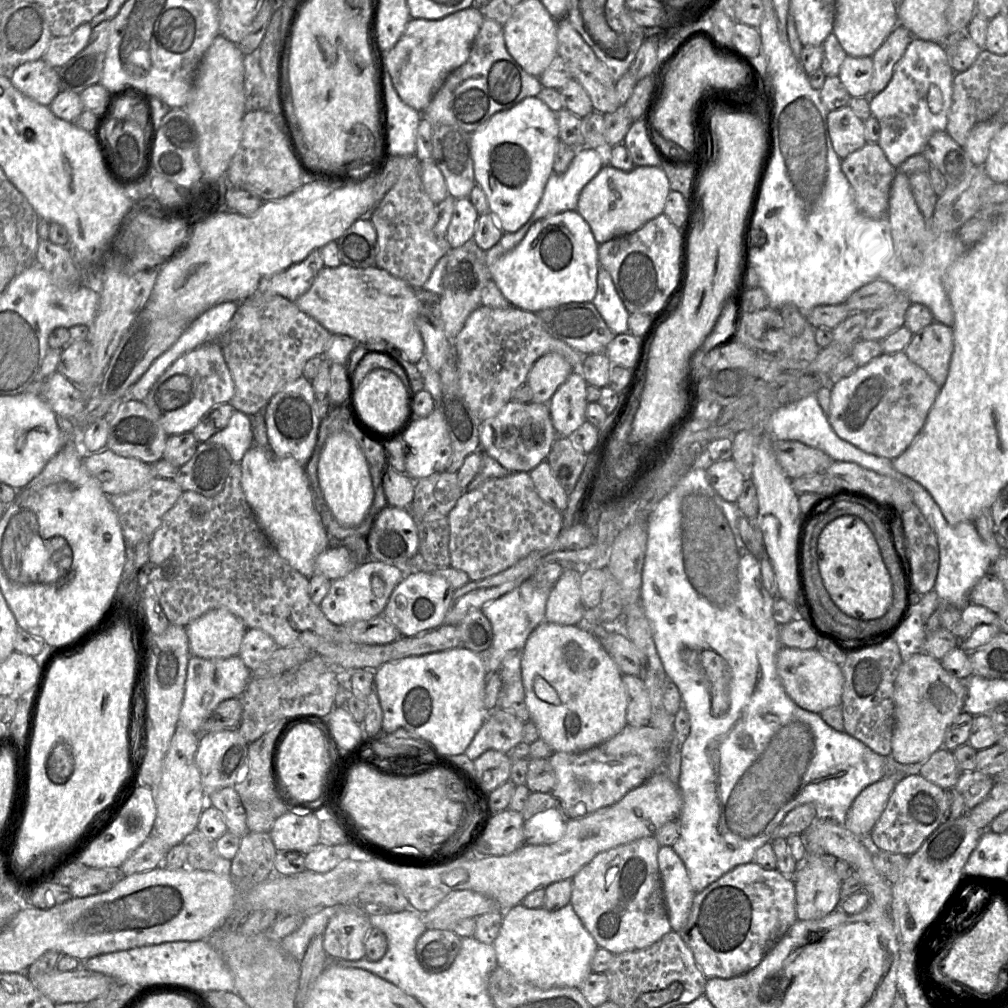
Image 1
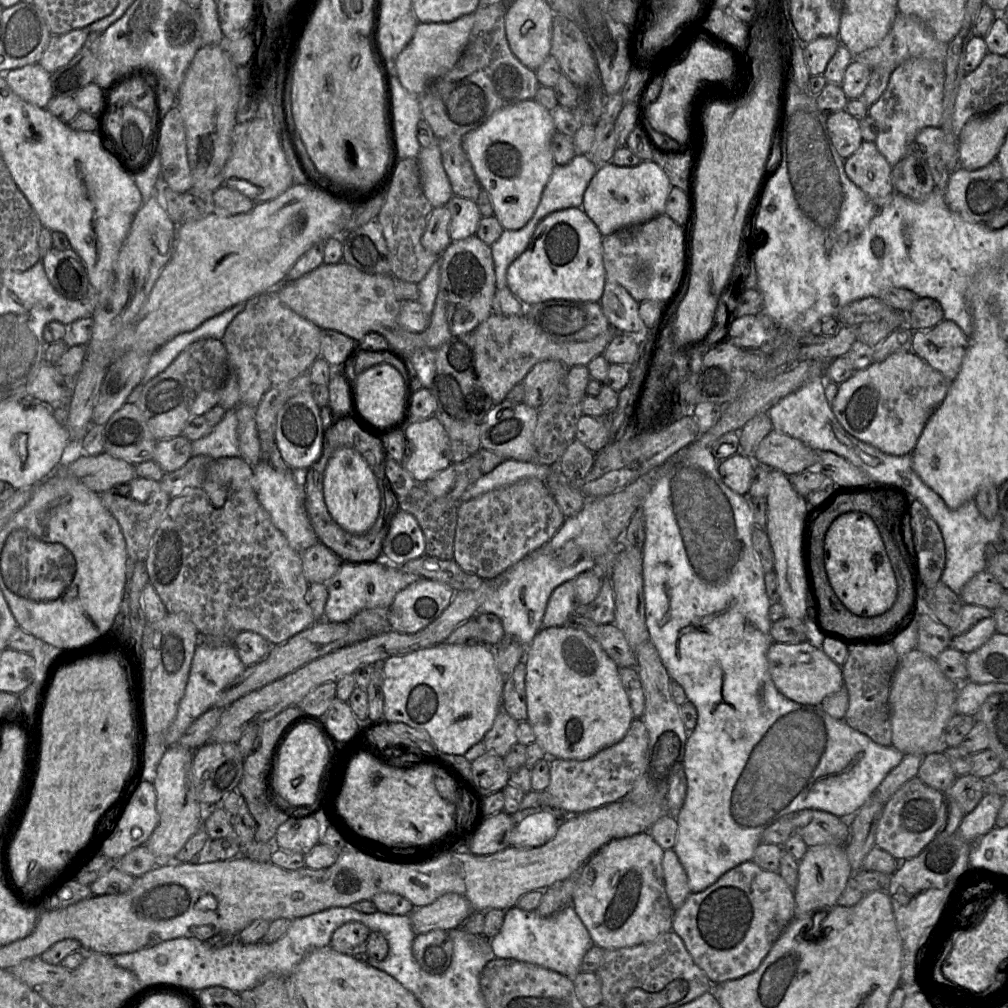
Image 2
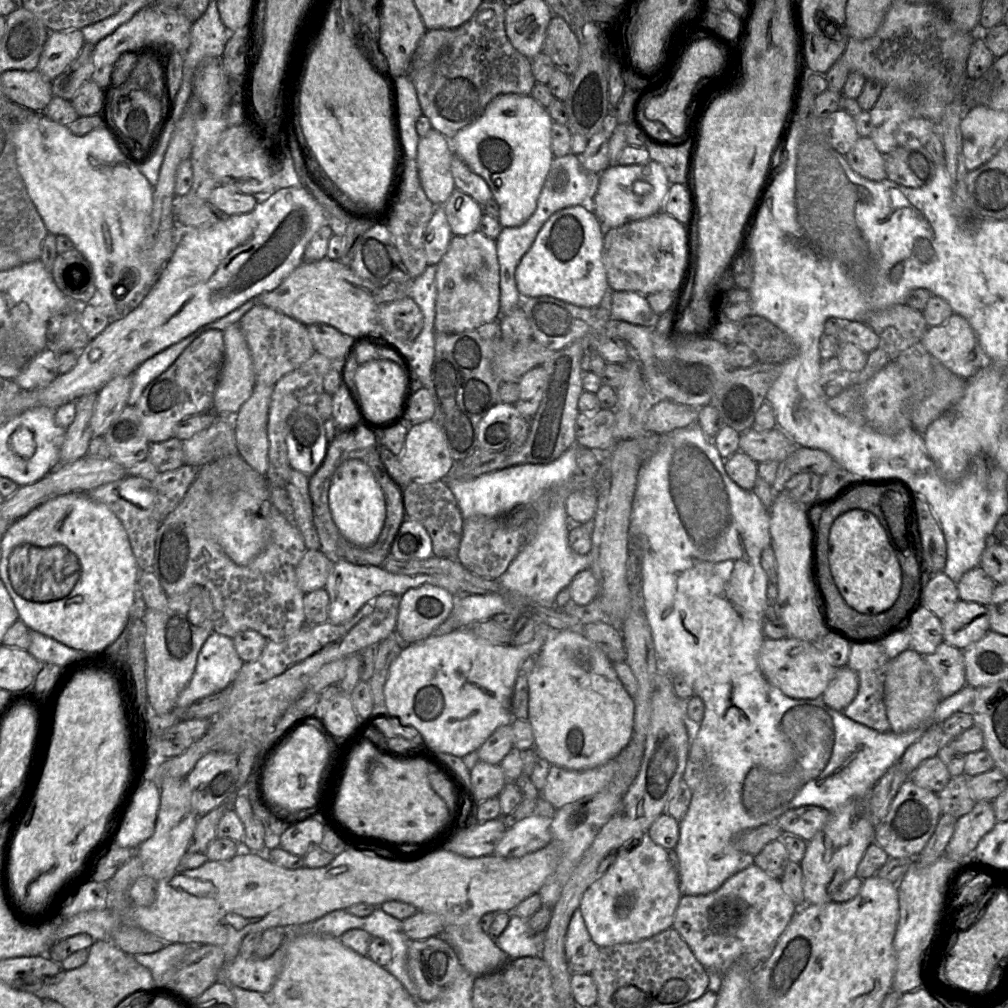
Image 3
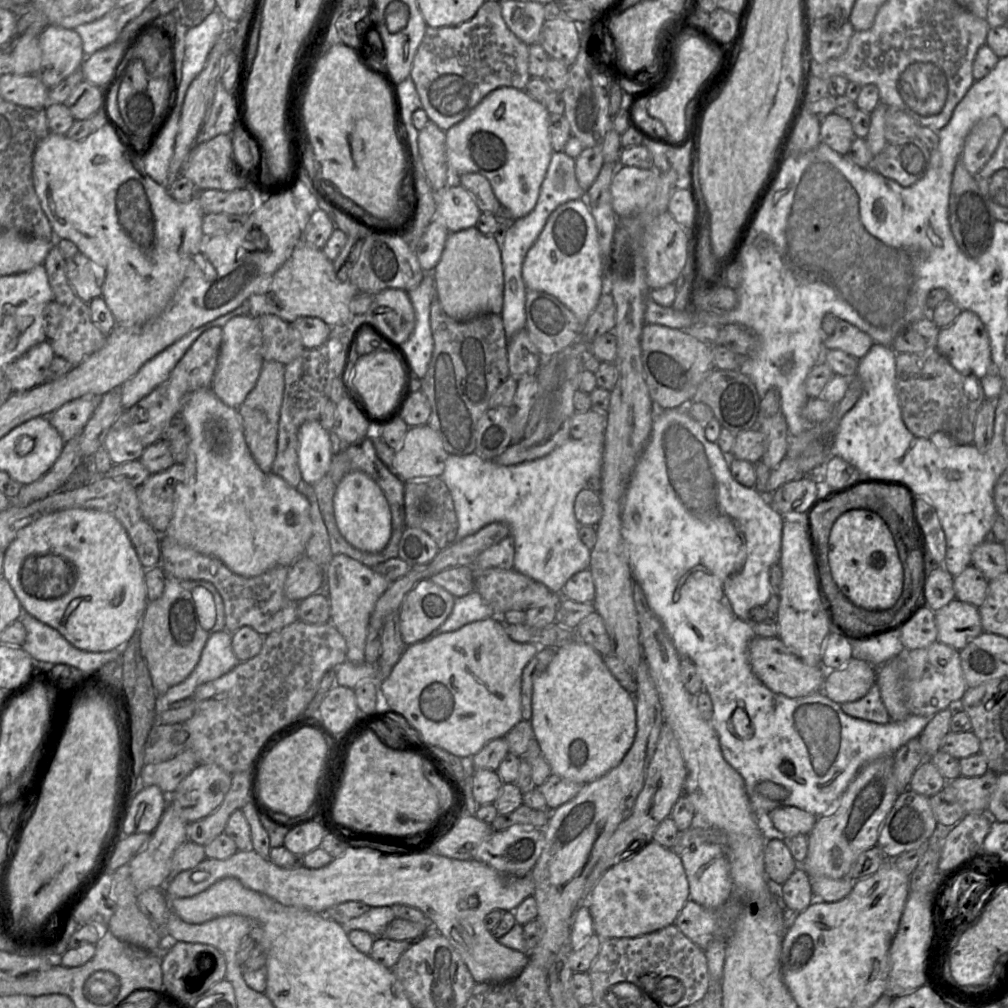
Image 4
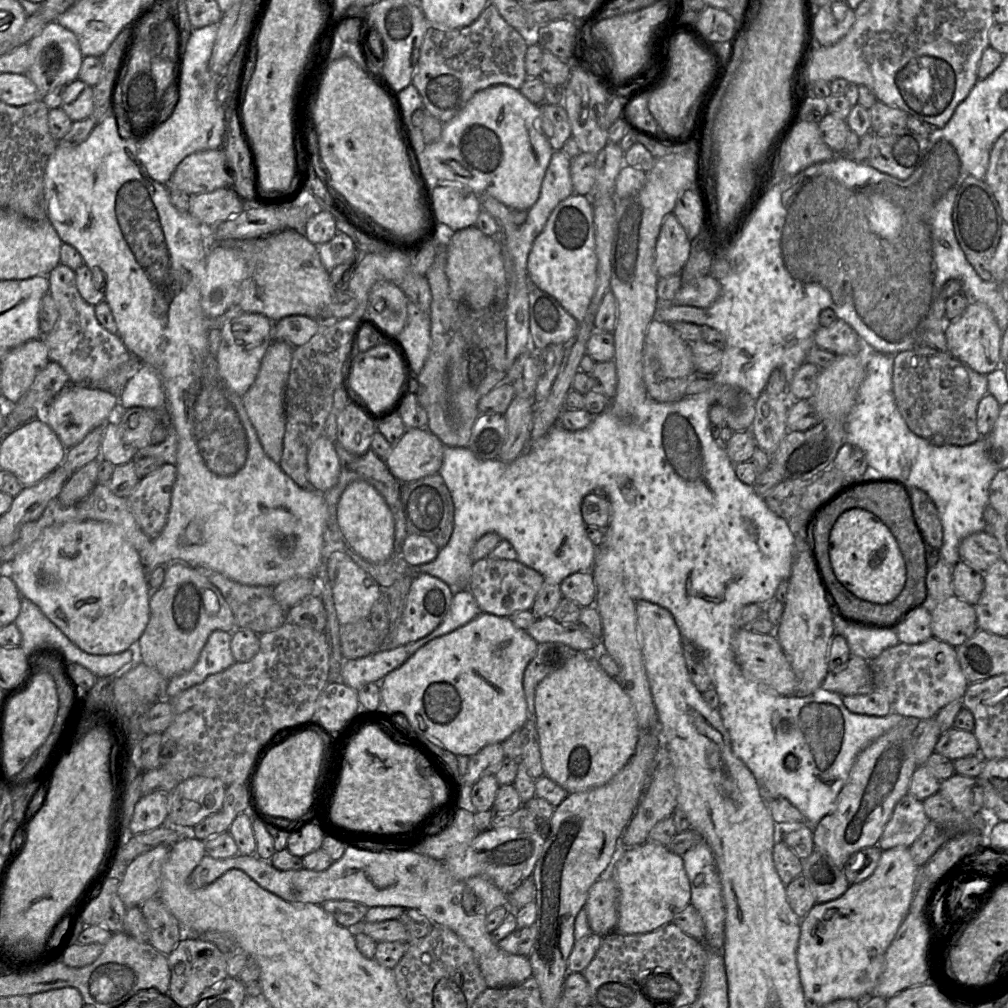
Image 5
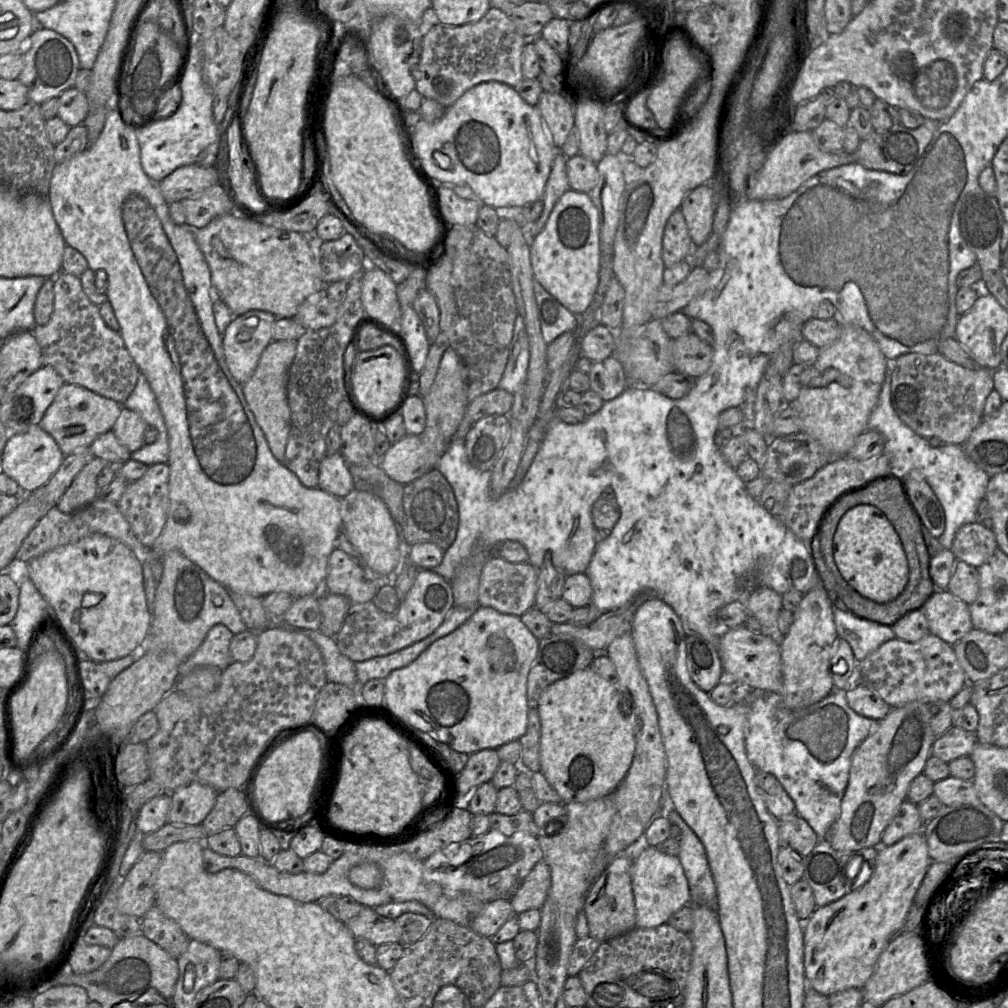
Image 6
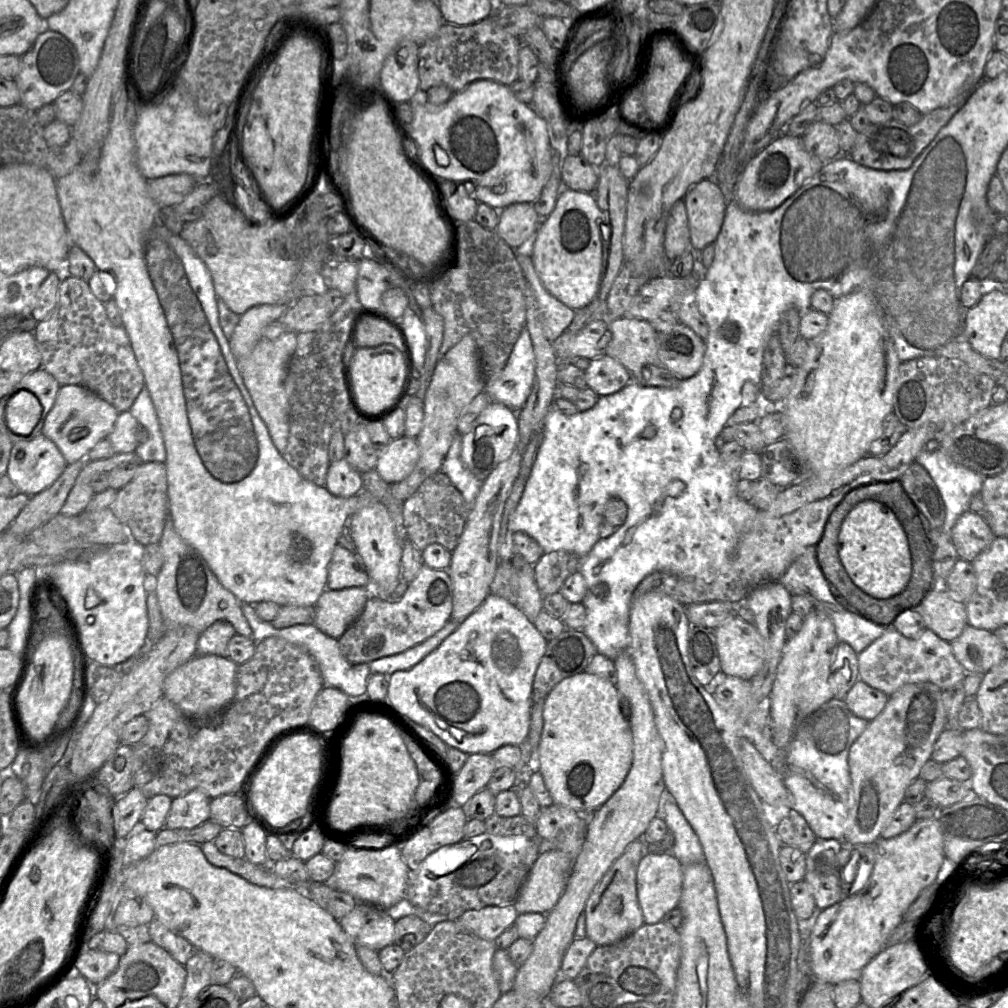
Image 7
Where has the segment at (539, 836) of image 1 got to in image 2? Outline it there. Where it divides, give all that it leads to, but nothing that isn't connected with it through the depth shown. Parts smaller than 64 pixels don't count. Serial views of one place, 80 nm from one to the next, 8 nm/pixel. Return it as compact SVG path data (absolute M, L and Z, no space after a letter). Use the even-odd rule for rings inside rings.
M539 812L516 824L510 837L510 846L519 848L539 847L557 833L560 820L549 812Z

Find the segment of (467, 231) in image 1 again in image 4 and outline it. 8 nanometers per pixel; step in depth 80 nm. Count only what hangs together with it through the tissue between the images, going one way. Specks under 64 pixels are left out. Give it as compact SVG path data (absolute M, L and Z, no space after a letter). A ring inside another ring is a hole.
M458 181L450 184L438 194L437 218L440 218L449 232L458 232L477 225L481 210L471 194Z

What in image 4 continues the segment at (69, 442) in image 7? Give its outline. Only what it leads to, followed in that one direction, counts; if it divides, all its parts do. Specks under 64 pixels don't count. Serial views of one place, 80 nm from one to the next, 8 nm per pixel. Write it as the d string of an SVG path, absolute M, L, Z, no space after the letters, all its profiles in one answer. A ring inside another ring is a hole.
M84 396L69 401L48 416L65 442L79 436L94 413L100 397Z

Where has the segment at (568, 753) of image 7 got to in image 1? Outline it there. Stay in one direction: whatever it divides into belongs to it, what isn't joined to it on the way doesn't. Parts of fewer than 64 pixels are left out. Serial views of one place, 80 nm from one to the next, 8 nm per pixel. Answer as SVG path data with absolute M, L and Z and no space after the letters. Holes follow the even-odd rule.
M543 621L529 636L521 660L521 681L530 720L554 752L589 750L627 725L622 673L610 654L577 625Z

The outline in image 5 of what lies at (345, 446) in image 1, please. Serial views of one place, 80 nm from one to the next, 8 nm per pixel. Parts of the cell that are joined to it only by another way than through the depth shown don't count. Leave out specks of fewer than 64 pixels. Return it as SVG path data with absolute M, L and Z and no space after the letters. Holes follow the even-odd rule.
M355 480L346 487L338 502L337 521L351 548L368 562L381 563L392 557L393 515L384 498L368 482Z

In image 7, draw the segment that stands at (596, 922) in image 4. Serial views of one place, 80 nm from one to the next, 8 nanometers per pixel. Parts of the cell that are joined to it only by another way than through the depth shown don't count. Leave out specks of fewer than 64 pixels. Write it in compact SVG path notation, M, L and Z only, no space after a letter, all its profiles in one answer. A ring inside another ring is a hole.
M647 853L641 858L636 875L637 898L644 924L662 921L671 910L678 907L682 894L683 866L671 853Z

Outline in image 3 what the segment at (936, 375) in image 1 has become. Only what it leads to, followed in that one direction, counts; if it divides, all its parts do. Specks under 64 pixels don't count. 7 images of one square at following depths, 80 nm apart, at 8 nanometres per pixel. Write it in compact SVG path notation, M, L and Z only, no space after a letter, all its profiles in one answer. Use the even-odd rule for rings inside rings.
M953 314L942 324L929 327L920 344L945 367L957 376L969 379L986 363L986 355L969 322L958 314Z

